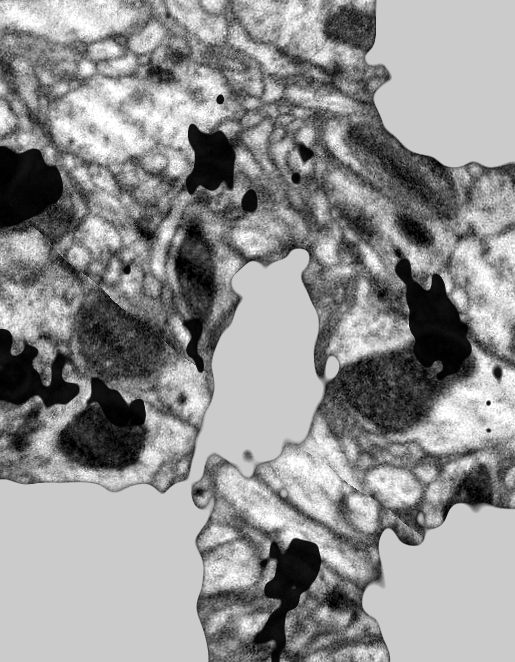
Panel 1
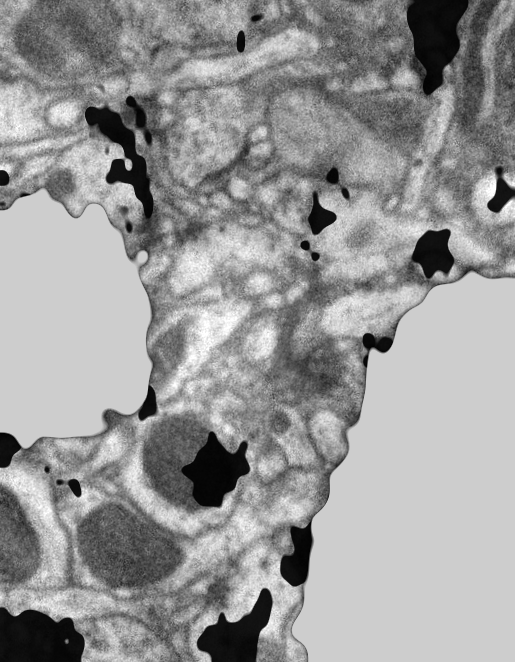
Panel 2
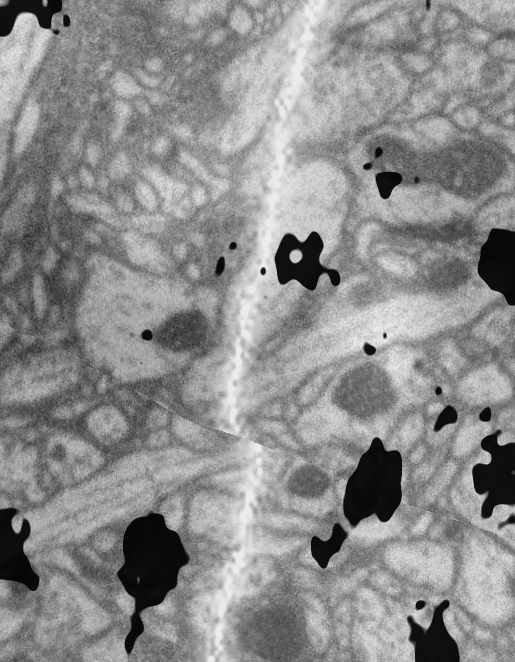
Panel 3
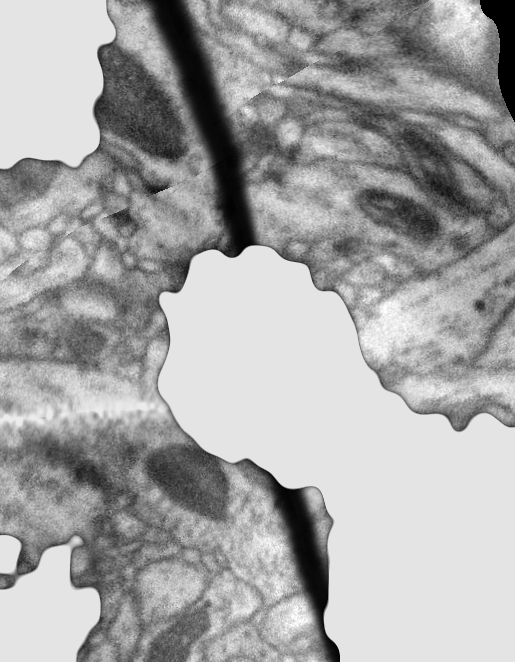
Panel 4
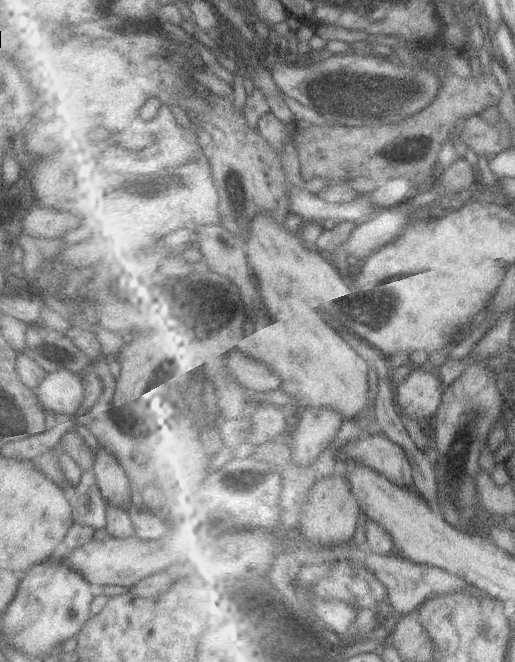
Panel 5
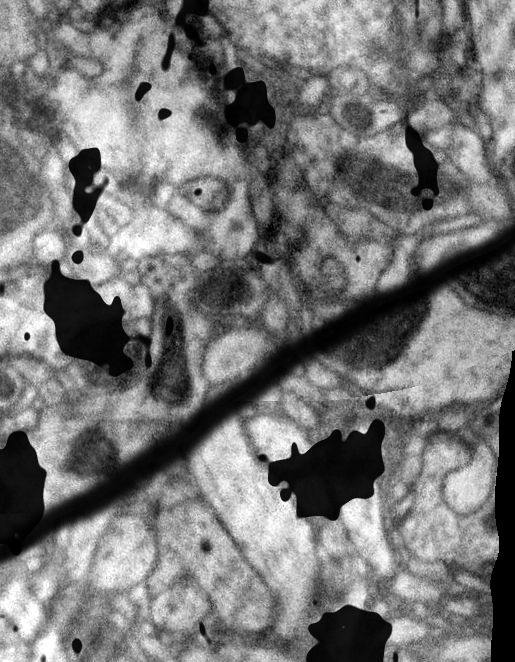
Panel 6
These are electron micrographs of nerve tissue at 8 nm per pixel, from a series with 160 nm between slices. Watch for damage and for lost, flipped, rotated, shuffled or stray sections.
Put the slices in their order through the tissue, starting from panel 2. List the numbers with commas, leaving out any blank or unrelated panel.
2, 4, 6, 1, 5, 3

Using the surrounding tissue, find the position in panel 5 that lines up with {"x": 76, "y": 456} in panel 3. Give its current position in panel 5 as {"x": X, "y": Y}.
{"x": 462, "y": 428}

